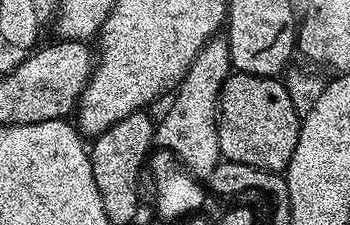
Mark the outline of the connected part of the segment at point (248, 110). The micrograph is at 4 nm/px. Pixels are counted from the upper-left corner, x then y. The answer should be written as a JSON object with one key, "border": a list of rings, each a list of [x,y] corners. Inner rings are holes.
{"border":[[[232,73],[219,91],[219,154],[229,163],[286,172],[293,149],[297,149],[300,122],[286,82],[275,77],[263,79],[260,75]]]}

